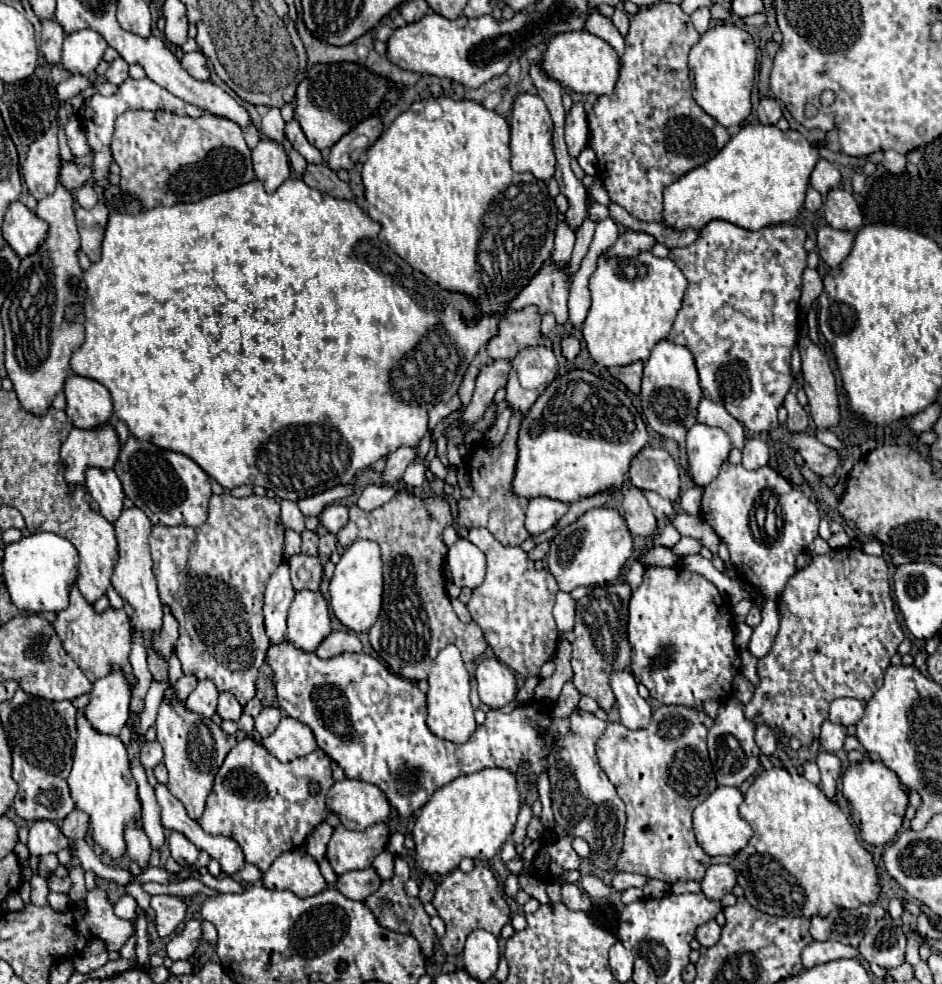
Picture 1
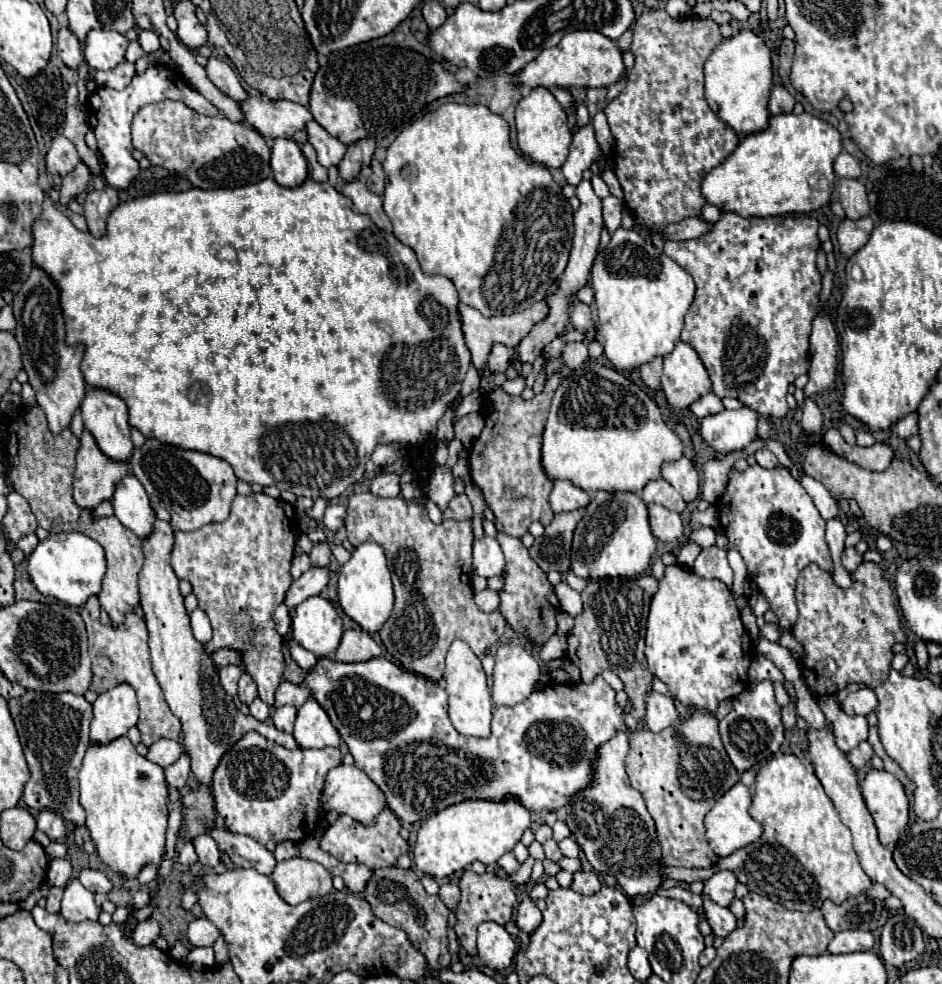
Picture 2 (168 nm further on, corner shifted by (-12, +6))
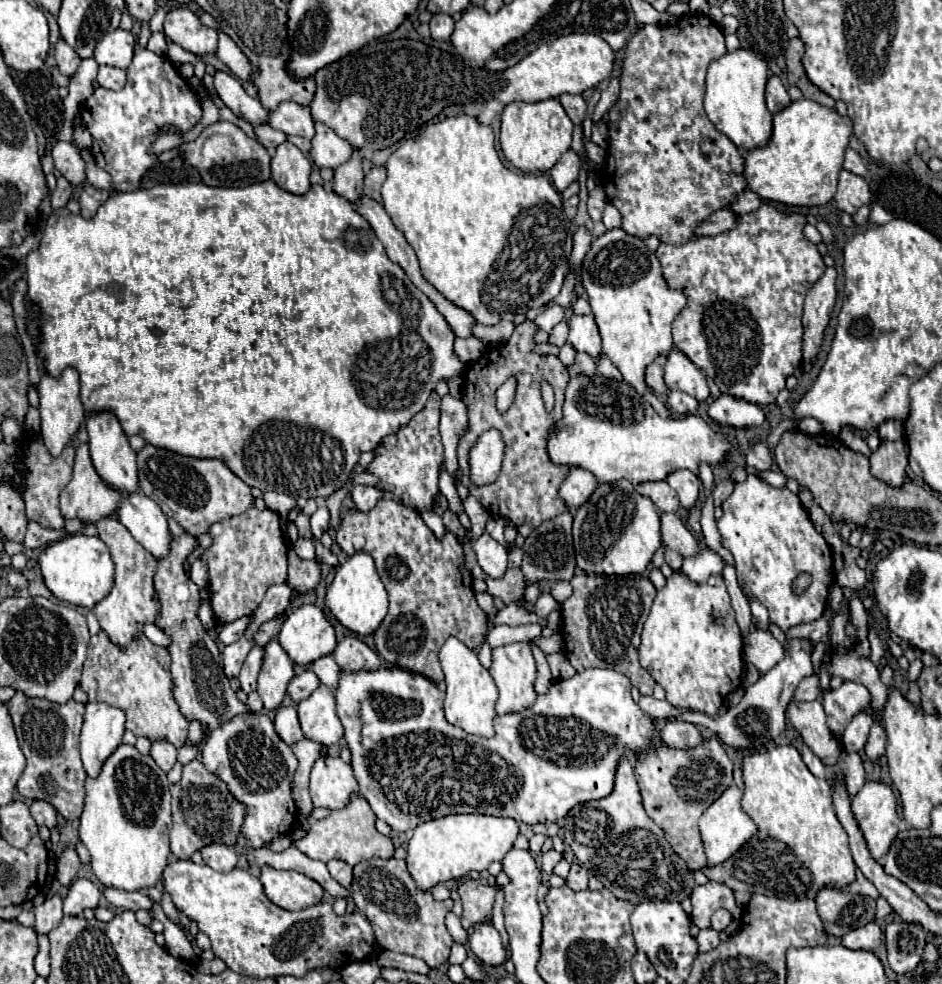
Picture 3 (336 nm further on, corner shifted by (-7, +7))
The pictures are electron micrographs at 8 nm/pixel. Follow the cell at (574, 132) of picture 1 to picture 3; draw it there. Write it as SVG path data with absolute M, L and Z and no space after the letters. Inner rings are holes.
M570 148L566 154L562 154L562 158L558 160L558 164L550 170L550 178L552 184L562 192L566 190L574 180L578 180L582 168L582 158Z

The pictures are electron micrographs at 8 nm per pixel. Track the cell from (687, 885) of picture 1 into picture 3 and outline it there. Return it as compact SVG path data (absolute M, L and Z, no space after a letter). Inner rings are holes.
M718 910L714 916L712 916L712 928L716 932L722 932L728 924L732 922L732 914L728 910Z

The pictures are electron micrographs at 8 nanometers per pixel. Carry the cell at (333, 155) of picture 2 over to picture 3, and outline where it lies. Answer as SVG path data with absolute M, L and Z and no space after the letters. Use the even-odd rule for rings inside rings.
M316 122L316 136L312 138L312 162L318 168L338 168L342 162L346 162L352 154L352 146L342 140L334 130L330 130L326 124Z

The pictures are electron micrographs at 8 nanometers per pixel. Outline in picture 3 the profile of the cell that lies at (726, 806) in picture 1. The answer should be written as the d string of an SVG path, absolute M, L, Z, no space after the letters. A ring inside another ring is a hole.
M732 784L716 802L710 804L710 808L700 816L700 834L702 834L702 842L704 842L704 850L706 850L706 858L708 858L708 866L716 866L718 862L724 862L726 858L730 858L746 840L750 840L756 834L756 824L754 820L742 810L740 806L742 800L742 790Z

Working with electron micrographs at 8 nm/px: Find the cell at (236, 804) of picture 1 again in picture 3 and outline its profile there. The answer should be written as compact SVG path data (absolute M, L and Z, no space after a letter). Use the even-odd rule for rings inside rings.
M240 714L234 716L230 722L226 722L224 726L216 728L206 744L202 746L202 764L208 768L208 772L216 774L230 790L230 794L246 806L246 814L244 814L244 822L240 828L240 838L246 842L246 846L266 846L270 844L276 836L282 834L292 834L292 830L298 824L298 808L294 804L292 798L292 778L294 772L298 768L298 758L294 758L294 752L290 750L288 744L282 742L282 738L278 738L274 724L268 716L264 714Z

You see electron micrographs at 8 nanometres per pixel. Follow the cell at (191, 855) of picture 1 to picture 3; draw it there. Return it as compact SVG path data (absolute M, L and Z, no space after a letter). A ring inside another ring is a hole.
M214 842L214 844L204 846L200 852L202 852L204 862L206 862L210 868L220 870L220 872L228 872L228 870L232 870L232 868L236 866L236 862L238 862L234 848L226 846L226 844L218 844L218 842Z

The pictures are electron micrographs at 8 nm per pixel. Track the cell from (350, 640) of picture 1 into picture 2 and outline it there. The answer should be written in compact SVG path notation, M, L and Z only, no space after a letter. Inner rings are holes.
M349 629L343 633L341 645L335 651L335 661L343 663L359 663L373 657L381 657L381 647L373 641L373 637L363 629Z

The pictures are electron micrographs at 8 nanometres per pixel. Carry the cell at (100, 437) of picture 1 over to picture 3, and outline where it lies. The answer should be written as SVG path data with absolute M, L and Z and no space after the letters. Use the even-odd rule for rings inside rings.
M86 442L78 444L78 448L76 448L76 462L74 462L74 476L72 476L72 480L68 482L68 486L60 494L60 510L62 510L64 518L80 518L86 524L98 522L100 518L112 516L116 512L116 508L118 508L118 502L120 502L120 492L110 488L98 476L96 468L92 464L90 452L88 452L88 444Z

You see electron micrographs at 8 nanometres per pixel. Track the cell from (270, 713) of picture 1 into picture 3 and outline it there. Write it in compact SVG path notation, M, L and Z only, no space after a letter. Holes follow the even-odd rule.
M280 706L280 708L276 710L274 728L276 728L278 736L280 736L286 744L292 744L292 742L298 742L298 740L304 738L302 730L300 730L300 724L298 724L296 708L292 708L292 706Z

